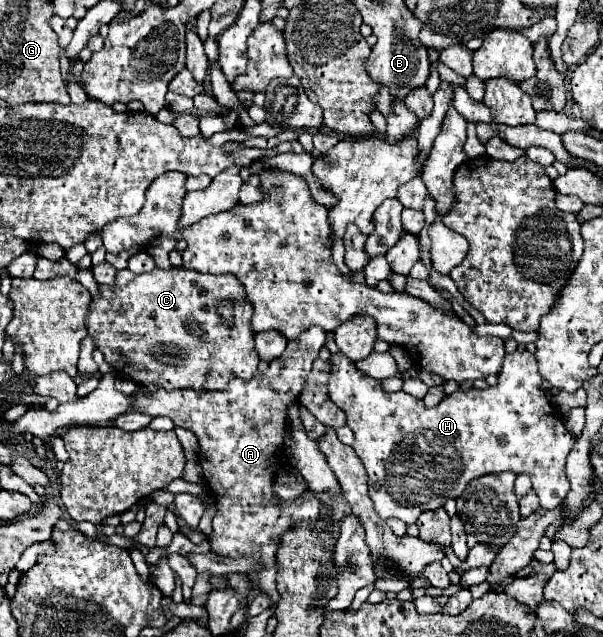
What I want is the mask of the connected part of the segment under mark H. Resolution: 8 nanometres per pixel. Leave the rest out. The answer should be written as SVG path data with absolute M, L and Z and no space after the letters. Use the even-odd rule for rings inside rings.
M515 351L505 357L503 369L499 373L499 383L483 391L455 391L445 397L437 407L427 409L421 399L397 391L387 393L381 385L363 375L345 355L337 353L329 377L329 395L339 409L347 415L347 425L355 433L353 449L369 475L369 497L381 519L401 519L411 525L423 511L439 509L449 499L457 499L471 479L489 473L513 471L515 475L527 473L533 483L533 491L539 497L543 509L557 509L565 495L569 493L569 481L565 477L565 459L575 445L575 437L565 429L563 421L557 417L553 405L549 403L541 383L545 379L539 375L537 359L529 351Z

